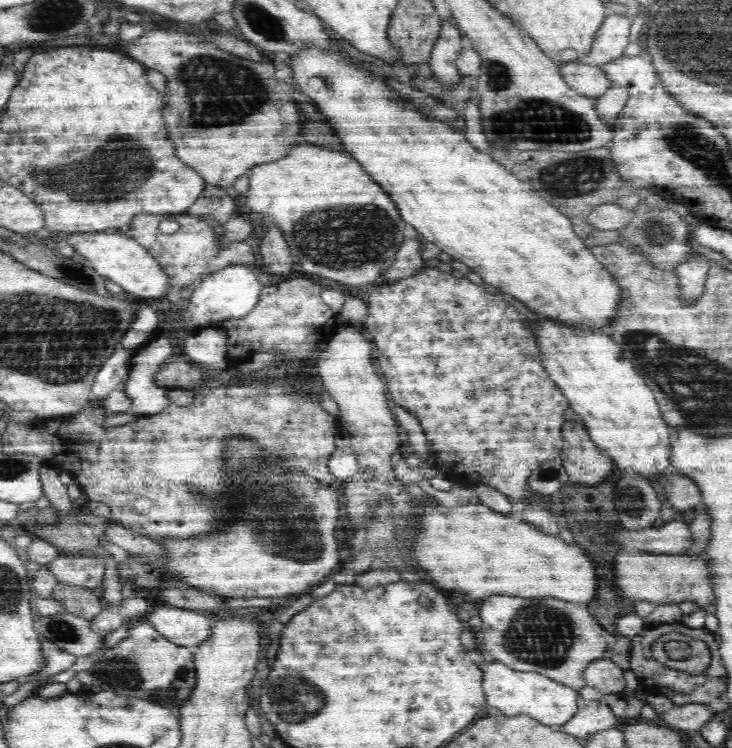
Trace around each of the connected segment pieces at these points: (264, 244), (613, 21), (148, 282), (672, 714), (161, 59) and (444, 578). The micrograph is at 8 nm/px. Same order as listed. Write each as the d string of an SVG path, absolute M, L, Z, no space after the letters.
M272 222L264 233L258 252L258 263L270 275L288 279L295 259L291 256L289 246L282 234L282 229Z
M609 12L594 36L590 52L578 60L590 66L602 66L622 56L634 39L631 25L626 15Z
M110 231L100 232L76 232L72 238L68 238L68 244L76 248L76 254L86 259L86 263L104 278L110 278L112 282L124 290L124 294L134 294L142 298L164 298L168 288L171 287L171 277L154 255L148 253L133 238L128 238L124 231L122 234L110 234Z
M690 703L684 705L674 705L672 710L660 713L662 727L670 727L679 730L699 731L706 724L707 720L713 718L716 712L706 704Z
M150 30L150 32L146 31L142 36L131 42L120 39L119 46L125 50L126 54L130 54L134 60L140 60L145 67L148 66L148 68L152 68L152 70L158 70L158 72L162 72L162 74L168 78L168 104L166 104L166 110L164 110L164 120L166 120L166 124L168 124L170 138L172 138L172 142L176 144L175 155L178 156L178 159L180 159L182 163L190 168L194 168L194 171L198 172L198 175L204 178L205 183L232 191L232 187L238 178L247 174L255 165L281 160L291 152L292 146L298 145L301 141L302 114L300 114L298 104L296 104L296 100L294 100L292 84L288 84L286 80L276 78L276 70L272 63L251 61L250 59L232 54L231 52L221 51L212 45L208 46L208 43L200 42L198 38L194 38L194 36L190 36L190 34L164 32L164 30L156 30L156 32L154 32L154 30Z
M481 502L460 508L424 504L420 524L422 526L414 540L414 560L442 589L462 590L469 600L481 601L494 595L530 598L548 596L588 606L598 592L596 565L586 556L584 549L560 540L559 535L542 534L540 529L517 521L513 515L493 511Z

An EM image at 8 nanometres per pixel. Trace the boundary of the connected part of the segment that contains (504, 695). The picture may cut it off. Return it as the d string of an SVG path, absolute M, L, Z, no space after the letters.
M488 660L482 666L483 669L483 694L485 695L486 705L498 708L506 716L520 716L525 713L526 716L541 722L548 726L566 724L581 707L582 700L578 690L570 688L568 685L562 685L557 681L550 680L542 673L536 672L518 672L498 661Z

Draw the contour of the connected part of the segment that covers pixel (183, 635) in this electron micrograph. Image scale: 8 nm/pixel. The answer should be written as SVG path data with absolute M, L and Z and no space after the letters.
M170 605L156 607L148 614L154 629L173 644L198 648L211 636L213 612L186 610Z

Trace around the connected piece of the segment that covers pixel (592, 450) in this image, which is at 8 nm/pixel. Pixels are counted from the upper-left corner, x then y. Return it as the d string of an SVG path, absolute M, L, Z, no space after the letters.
M566 421L562 426L562 436L564 444L559 457L562 459L565 471L569 474L569 484L598 486L600 482L604 482L614 466L611 458L594 444L584 424Z

